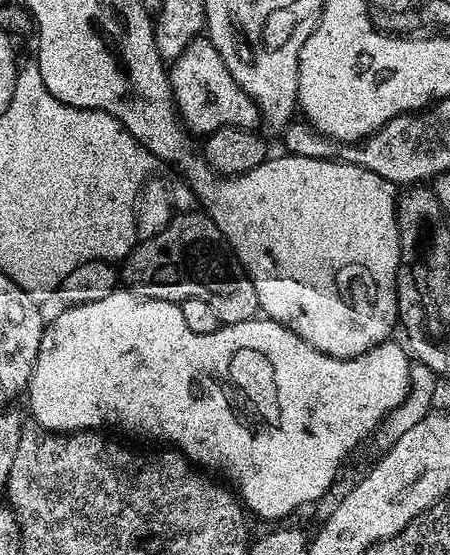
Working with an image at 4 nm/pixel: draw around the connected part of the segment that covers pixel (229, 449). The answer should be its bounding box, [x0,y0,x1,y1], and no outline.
[26,288,410,518]

